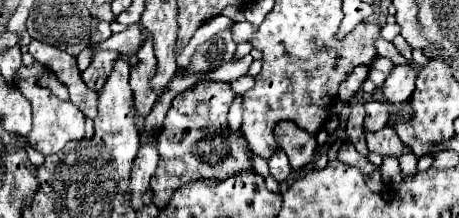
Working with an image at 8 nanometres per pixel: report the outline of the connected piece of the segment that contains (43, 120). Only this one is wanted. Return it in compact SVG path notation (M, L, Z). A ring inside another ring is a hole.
M34 64L32 68L22 66L22 70L18 70L18 74L16 74L16 88L32 102L34 124L32 124L32 130L28 134L28 140L30 140L32 148L42 152L42 154L56 154L68 142L76 142L76 140L84 138L84 120L86 120L86 116L70 100L60 100L48 88L38 86L38 78L40 78L42 72L44 72L44 66L40 66L40 64Z

